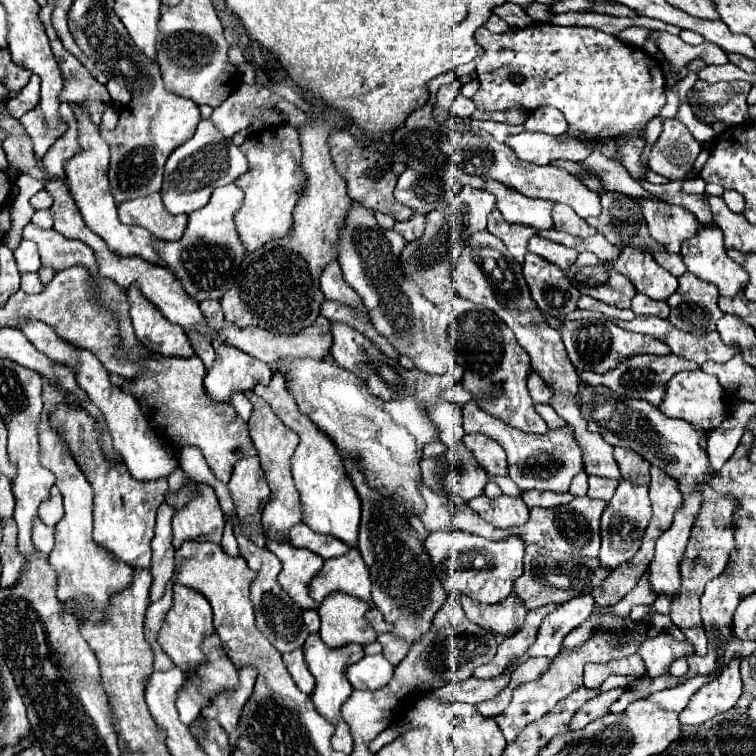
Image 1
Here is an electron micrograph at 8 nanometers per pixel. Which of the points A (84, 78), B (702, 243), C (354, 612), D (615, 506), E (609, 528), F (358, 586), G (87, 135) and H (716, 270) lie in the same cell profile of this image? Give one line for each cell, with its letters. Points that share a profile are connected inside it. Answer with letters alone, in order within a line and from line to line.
A
B H
C
D E
F
G

